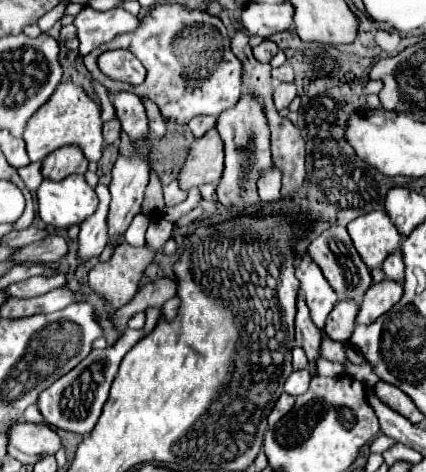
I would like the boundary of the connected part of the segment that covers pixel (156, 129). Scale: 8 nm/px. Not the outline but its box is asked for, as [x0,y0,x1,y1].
[142,99,166,137]

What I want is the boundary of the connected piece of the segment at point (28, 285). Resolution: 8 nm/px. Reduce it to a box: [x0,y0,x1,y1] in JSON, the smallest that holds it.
[4,275,66,299]

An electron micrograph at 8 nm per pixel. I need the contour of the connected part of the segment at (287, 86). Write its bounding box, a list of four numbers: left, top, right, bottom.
[274,83,296,109]

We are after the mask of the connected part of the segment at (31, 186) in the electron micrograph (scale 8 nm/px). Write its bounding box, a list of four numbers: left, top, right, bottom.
[18,163,42,194]

